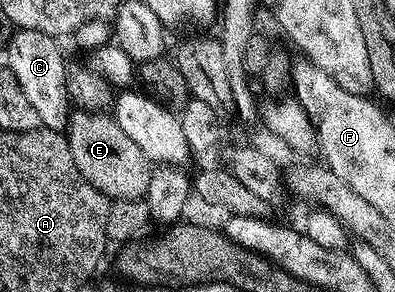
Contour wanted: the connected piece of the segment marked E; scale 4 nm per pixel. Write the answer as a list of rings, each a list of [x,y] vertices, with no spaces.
[[[97,109],[74,110],[69,117],[67,138],[75,169],[79,169],[81,176],[99,189],[99,193],[108,195],[110,200],[140,199],[147,193],[153,172],[151,161],[143,149],[139,149],[123,129],[119,129],[112,114]]]

